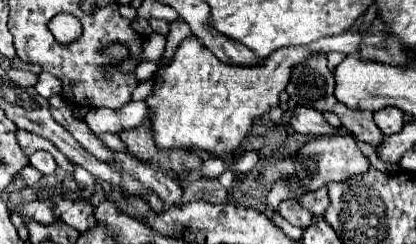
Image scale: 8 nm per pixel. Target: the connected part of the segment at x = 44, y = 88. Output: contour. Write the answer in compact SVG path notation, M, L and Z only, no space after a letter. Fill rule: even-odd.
M41 72L41 74L39 74L39 82L35 84L35 90L37 90L37 92L39 92L41 96L49 98L49 96L55 96L55 94L61 94L63 86L61 86L61 80L59 80L59 78L55 78L53 74L47 74L47 72Z

